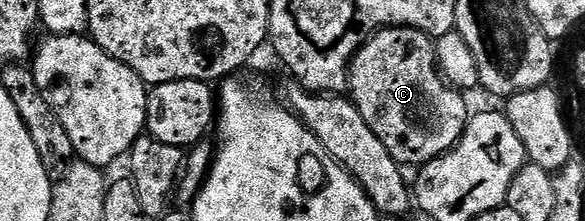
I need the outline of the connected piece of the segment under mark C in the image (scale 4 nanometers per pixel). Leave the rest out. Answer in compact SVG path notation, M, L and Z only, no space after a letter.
M382 27L366 38L349 63L347 95L359 113L363 113L363 121L371 125L371 133L387 145L387 153L402 165L424 165L445 155L461 140L471 118L471 110L465 104L466 96L446 82L438 67L434 40L414 27Z

